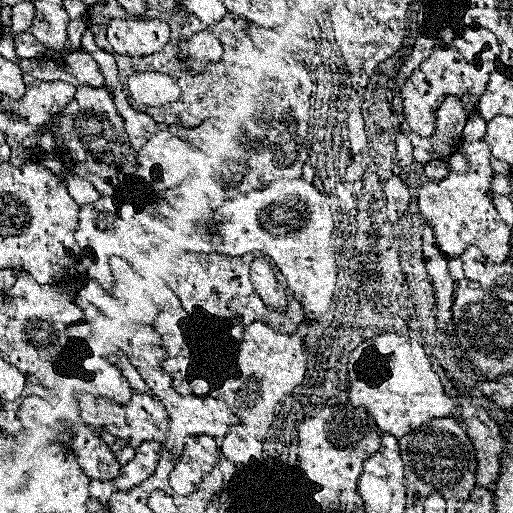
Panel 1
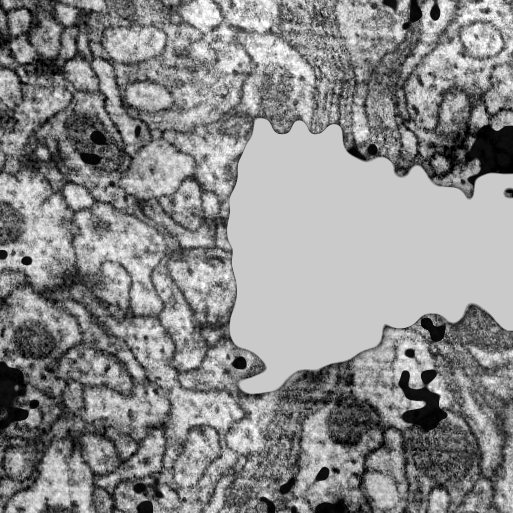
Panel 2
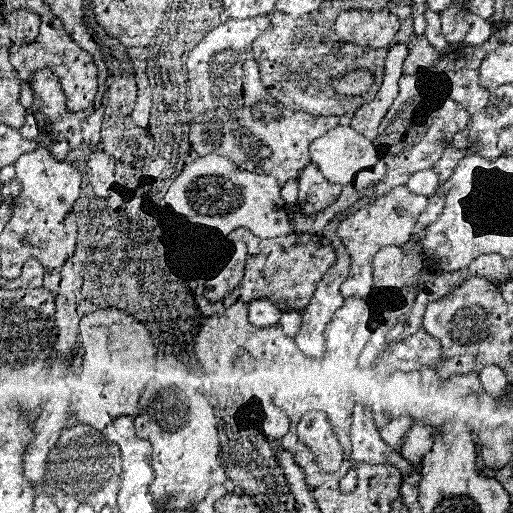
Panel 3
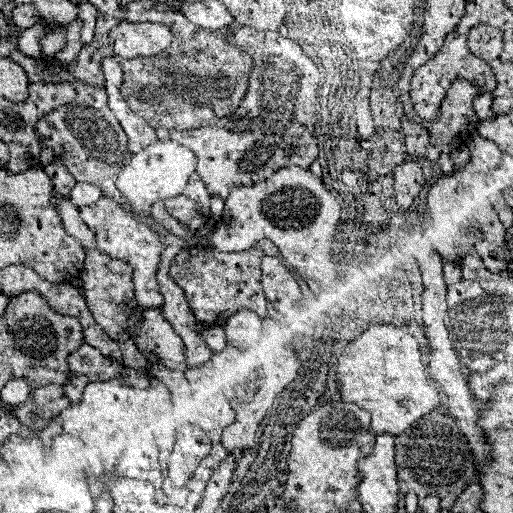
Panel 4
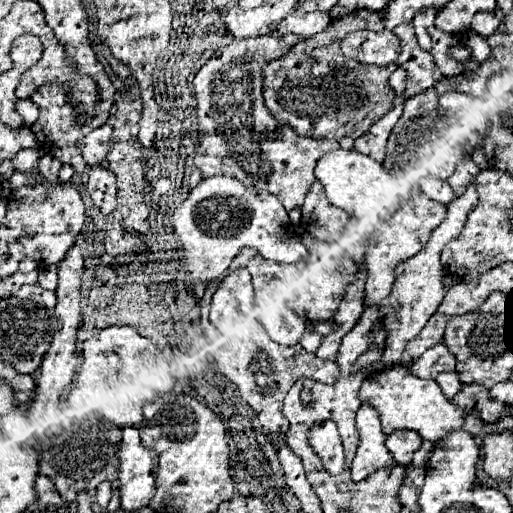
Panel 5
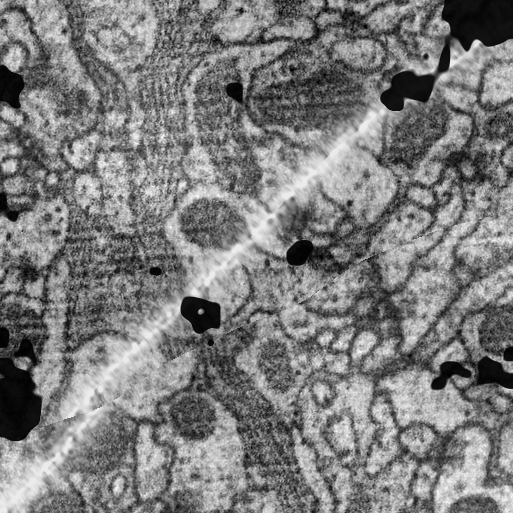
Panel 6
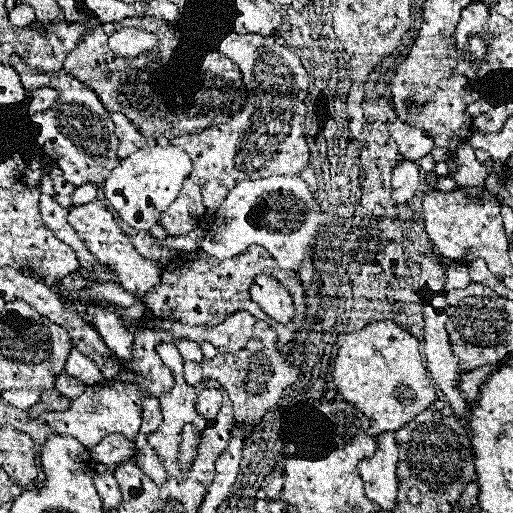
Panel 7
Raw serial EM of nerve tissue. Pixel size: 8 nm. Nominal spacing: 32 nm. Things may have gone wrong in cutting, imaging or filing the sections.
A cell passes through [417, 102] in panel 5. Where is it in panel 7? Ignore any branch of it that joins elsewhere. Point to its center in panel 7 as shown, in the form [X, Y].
[77, 135]

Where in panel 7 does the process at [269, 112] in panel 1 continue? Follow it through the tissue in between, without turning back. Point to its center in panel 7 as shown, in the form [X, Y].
[265, 138]

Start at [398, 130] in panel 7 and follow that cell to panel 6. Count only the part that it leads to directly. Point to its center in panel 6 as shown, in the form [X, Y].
[80, 154]

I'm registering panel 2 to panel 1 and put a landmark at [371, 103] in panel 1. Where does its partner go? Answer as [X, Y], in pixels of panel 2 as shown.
[375, 96]

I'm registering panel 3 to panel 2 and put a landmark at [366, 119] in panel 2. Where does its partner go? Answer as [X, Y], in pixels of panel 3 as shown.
[135, 104]

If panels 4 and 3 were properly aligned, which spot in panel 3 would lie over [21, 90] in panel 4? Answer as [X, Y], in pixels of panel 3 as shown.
[485, 78]

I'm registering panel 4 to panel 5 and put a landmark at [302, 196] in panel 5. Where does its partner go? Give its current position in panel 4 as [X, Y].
[208, 188]

